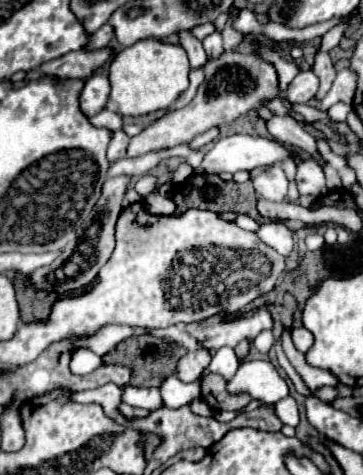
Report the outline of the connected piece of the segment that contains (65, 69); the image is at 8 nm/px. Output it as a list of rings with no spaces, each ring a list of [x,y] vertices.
[[[77,50],[71,54],[65,54],[63,58],[55,58],[51,62],[43,62],[41,74],[45,76],[57,76],[57,78],[89,78],[91,72],[97,66],[103,66],[111,58],[111,50],[95,50],[95,52],[85,52]]]

